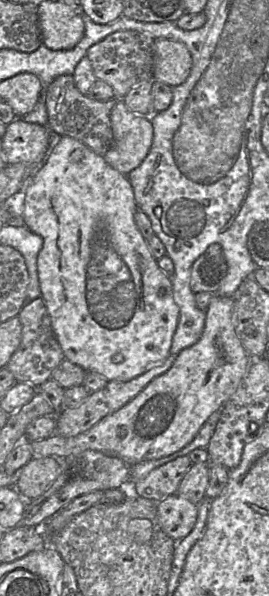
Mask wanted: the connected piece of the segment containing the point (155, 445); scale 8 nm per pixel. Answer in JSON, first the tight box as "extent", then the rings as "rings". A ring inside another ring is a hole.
{"extent":[31,294,251,464],"rings":[[[215,294],[206,310],[201,338],[180,351],[166,373],[153,379],[130,402],[88,431],[74,437],[54,433],[47,439],[31,442],[33,456],[64,458],[83,450],[95,450],[136,464],[171,455],[188,445],[208,418],[223,407],[251,362],[236,334],[233,297]]]}

